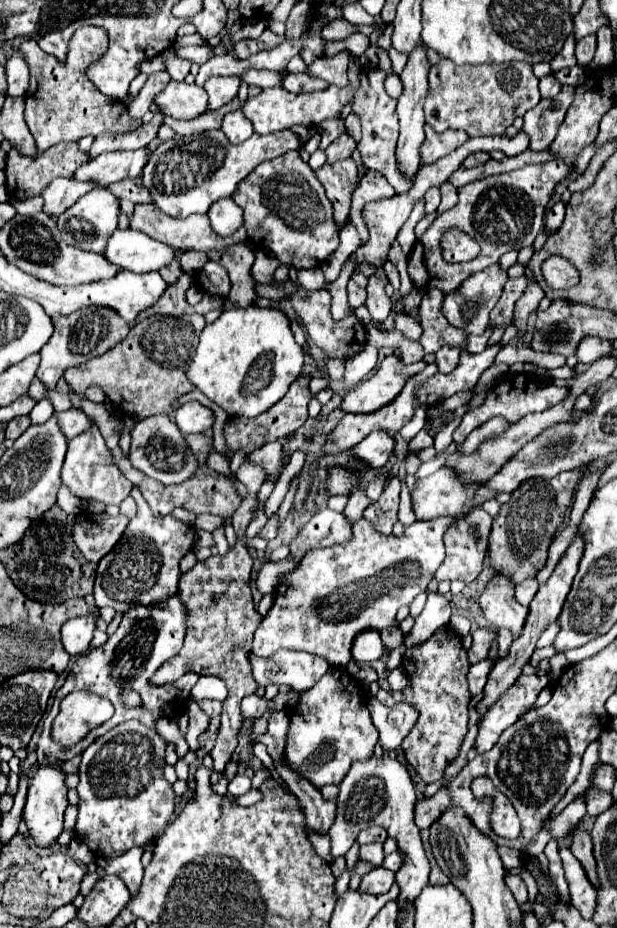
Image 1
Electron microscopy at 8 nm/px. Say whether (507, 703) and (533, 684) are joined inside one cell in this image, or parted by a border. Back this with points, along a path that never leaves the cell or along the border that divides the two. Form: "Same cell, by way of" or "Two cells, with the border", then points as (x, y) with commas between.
Same cell, by way of (527, 702)

